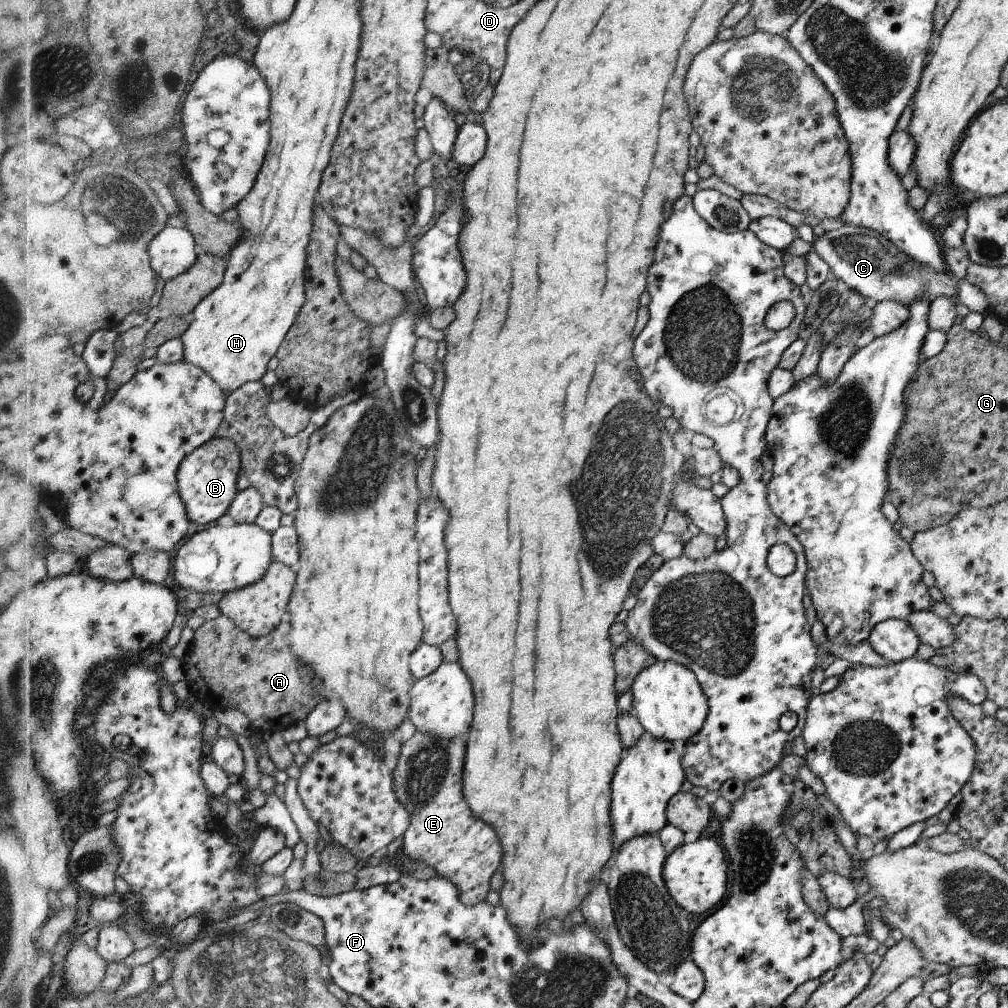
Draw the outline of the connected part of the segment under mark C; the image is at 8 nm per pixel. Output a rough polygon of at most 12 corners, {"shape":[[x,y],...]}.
{"shape":[[848,223],[814,238],[831,276],[878,303],[947,297],[961,282]]}

